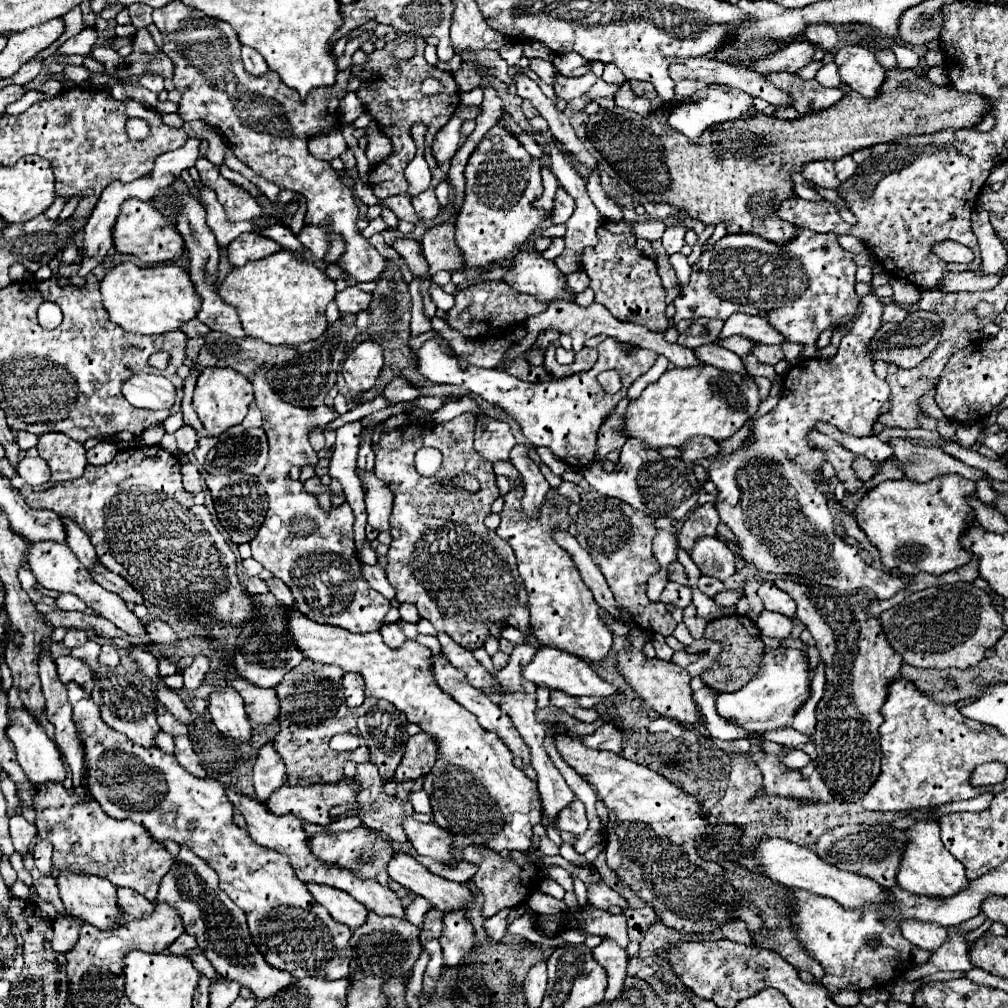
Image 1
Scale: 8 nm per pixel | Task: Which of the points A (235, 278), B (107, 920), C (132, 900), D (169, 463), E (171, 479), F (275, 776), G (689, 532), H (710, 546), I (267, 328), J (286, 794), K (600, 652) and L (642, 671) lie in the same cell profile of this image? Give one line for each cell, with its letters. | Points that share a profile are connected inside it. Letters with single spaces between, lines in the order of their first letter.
A I
B
C
D E
F
G
H
J
K
L

